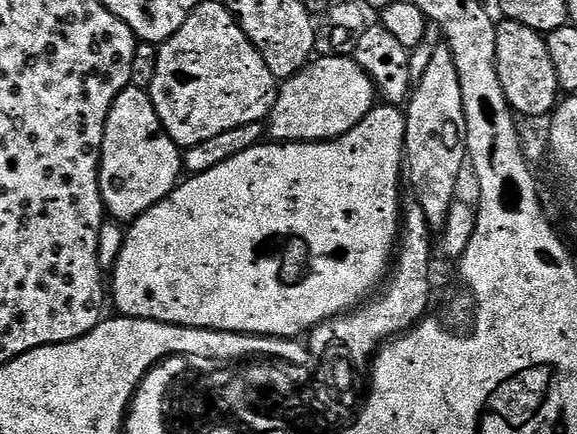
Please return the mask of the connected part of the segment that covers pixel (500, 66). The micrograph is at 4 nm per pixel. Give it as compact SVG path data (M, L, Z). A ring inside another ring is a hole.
M506 19L498 22L495 34L497 35L495 62L507 102L516 114L523 116L524 113L527 117L546 118L561 97L559 75L553 55L547 46L546 36L521 23Z

